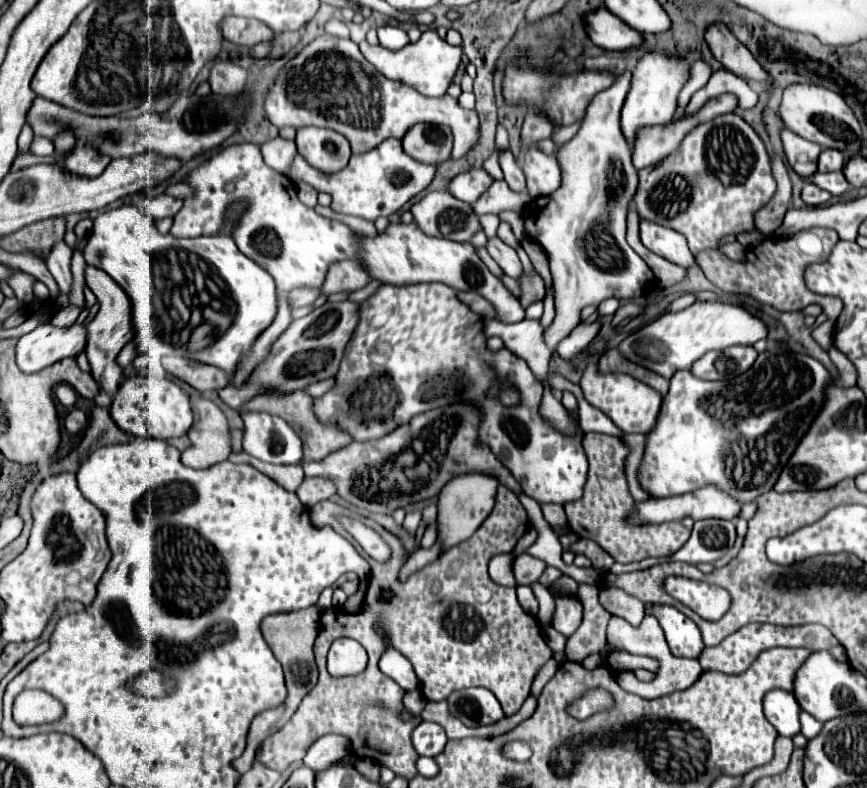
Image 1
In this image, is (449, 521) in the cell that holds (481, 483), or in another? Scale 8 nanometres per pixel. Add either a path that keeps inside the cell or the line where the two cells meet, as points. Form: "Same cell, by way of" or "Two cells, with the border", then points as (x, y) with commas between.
Same cell, by way of (468, 505)

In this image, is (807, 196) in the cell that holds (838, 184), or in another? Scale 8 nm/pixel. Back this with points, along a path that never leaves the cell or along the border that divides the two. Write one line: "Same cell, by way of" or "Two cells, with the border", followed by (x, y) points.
Two cells, with the border (805, 183), (811, 182), (816, 184), (822, 190), (829, 192), (834, 199)

